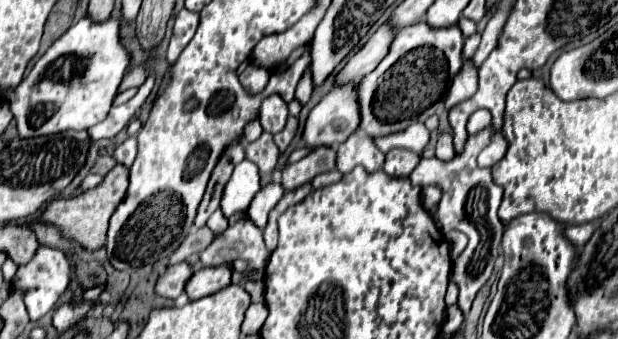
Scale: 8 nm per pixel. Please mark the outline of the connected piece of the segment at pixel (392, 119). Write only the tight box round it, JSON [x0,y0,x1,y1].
[360,20,464,136]

